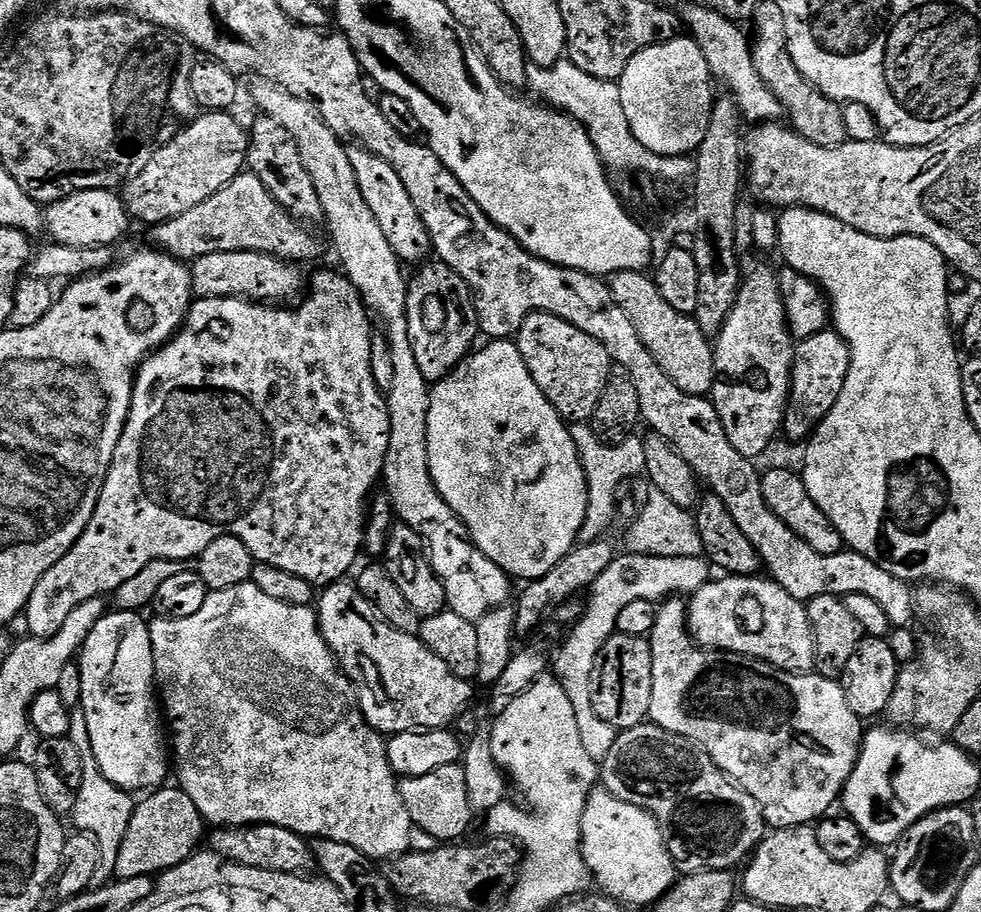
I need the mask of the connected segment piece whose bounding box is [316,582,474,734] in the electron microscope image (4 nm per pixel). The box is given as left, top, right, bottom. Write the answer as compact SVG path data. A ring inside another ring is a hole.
M355 583L327 585L319 593L316 617L340 669L358 689L364 721L377 732L447 729L458 720L455 704L471 705L468 703L472 700L473 681L460 681L458 674L421 642L419 635L402 634L402 630L389 628L374 606L362 598Z

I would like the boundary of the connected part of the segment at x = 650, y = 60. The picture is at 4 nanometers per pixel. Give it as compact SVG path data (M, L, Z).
M680 34L675 40L634 54L618 83L626 122L630 122L634 138L646 150L659 156L688 156L696 152L706 137L714 101L714 77L696 40Z

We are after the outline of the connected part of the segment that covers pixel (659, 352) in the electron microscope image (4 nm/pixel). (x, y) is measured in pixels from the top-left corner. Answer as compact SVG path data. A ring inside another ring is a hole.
M617 272L611 277L610 287L614 302L618 302L626 318L634 322L634 330L638 330L642 346L646 346L654 362L666 370L670 382L674 382L678 390L686 390L686 394L707 397L717 378L716 353L713 341L699 329L698 322L692 316L674 310L674 306L658 294L655 279L644 272Z

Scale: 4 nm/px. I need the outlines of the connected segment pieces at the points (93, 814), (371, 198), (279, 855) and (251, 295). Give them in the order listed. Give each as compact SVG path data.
M73 731L70 739L74 742L74 746L78 746L78 754L82 754L82 770L84 771L82 790L78 790L78 802L70 816L71 819L76 819L77 825L75 827L77 829L90 830L91 835L99 840L100 865L96 874L97 877L108 878L116 871L120 840L124 837L130 815L129 809L133 807L134 800L124 789L114 786L114 782L110 782L110 778L106 778L106 774L102 774L102 770L94 758L94 746L90 746L90 734L88 732Z
M359 146L349 147L348 157L354 178L358 178L358 190L362 190L366 206L374 210L374 218L378 218L378 226L382 226L382 234L386 234L386 242L390 242L396 257L405 265L419 265L427 261L433 255L432 239L426 230L426 222L422 222L418 214L418 206L414 206L406 185L402 183L402 178L398 178L394 166L390 166L386 158L378 158L378 154Z
M247 824L241 828L216 826L207 833L206 844L222 859L254 870L285 872L298 876L311 873L310 870L317 867L311 845L305 837L299 836L294 830L286 830L273 824Z
M222 250L214 254L202 254L191 261L192 295L196 300L206 298L230 298L238 296L253 302L267 302L273 306L290 302L305 287L306 276L292 262L279 260L276 256L246 250Z

